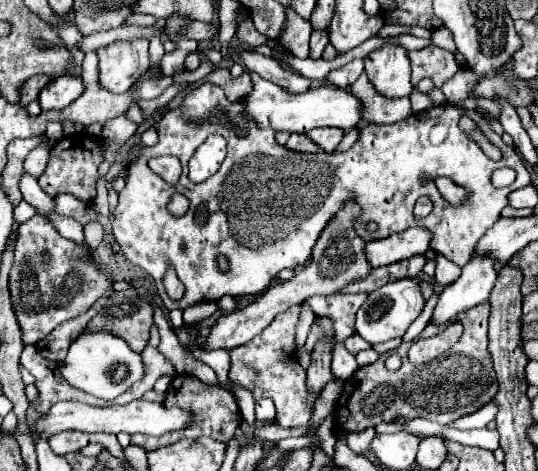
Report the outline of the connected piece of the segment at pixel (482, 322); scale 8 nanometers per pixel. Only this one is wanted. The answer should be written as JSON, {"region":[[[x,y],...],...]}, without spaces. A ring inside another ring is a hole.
{"region":[[[488,302],[460,312],[456,320],[462,322],[464,334],[448,352],[444,352],[430,364],[412,366],[406,358],[410,342],[404,342],[394,350],[402,358],[402,366],[398,370],[388,370],[384,366],[386,358],[392,352],[380,354],[374,364],[358,368],[352,378],[344,382],[344,390],[336,402],[338,434],[372,428],[380,422],[392,422],[396,416],[426,418],[438,424],[450,424],[466,414],[480,410],[486,402],[494,398],[498,388],[492,358],[488,352],[488,316]]]}

